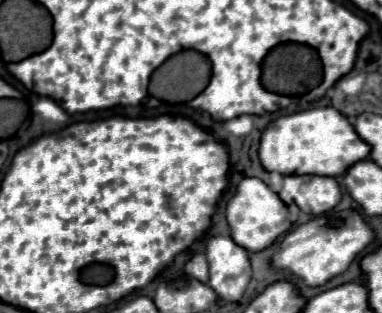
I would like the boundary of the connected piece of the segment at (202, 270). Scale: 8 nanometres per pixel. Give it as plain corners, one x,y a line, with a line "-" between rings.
200,252
194,254
194,256
186,262
184,270
186,270
188,276
192,276
192,278
196,278
196,280
200,280
200,282
206,282
206,280
208,280
208,260
206,260
206,256
200,254

